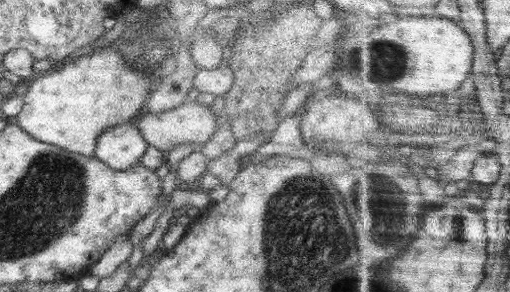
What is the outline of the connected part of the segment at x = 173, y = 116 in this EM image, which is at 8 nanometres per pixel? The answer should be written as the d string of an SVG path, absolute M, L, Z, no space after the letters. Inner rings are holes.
M187 101L178 108L163 112L144 110L134 122L139 128L141 136L145 138L148 146L155 146L159 150L173 150L179 144L189 144L195 151L203 150L203 146L216 132L217 115L212 108L200 106L197 102Z

